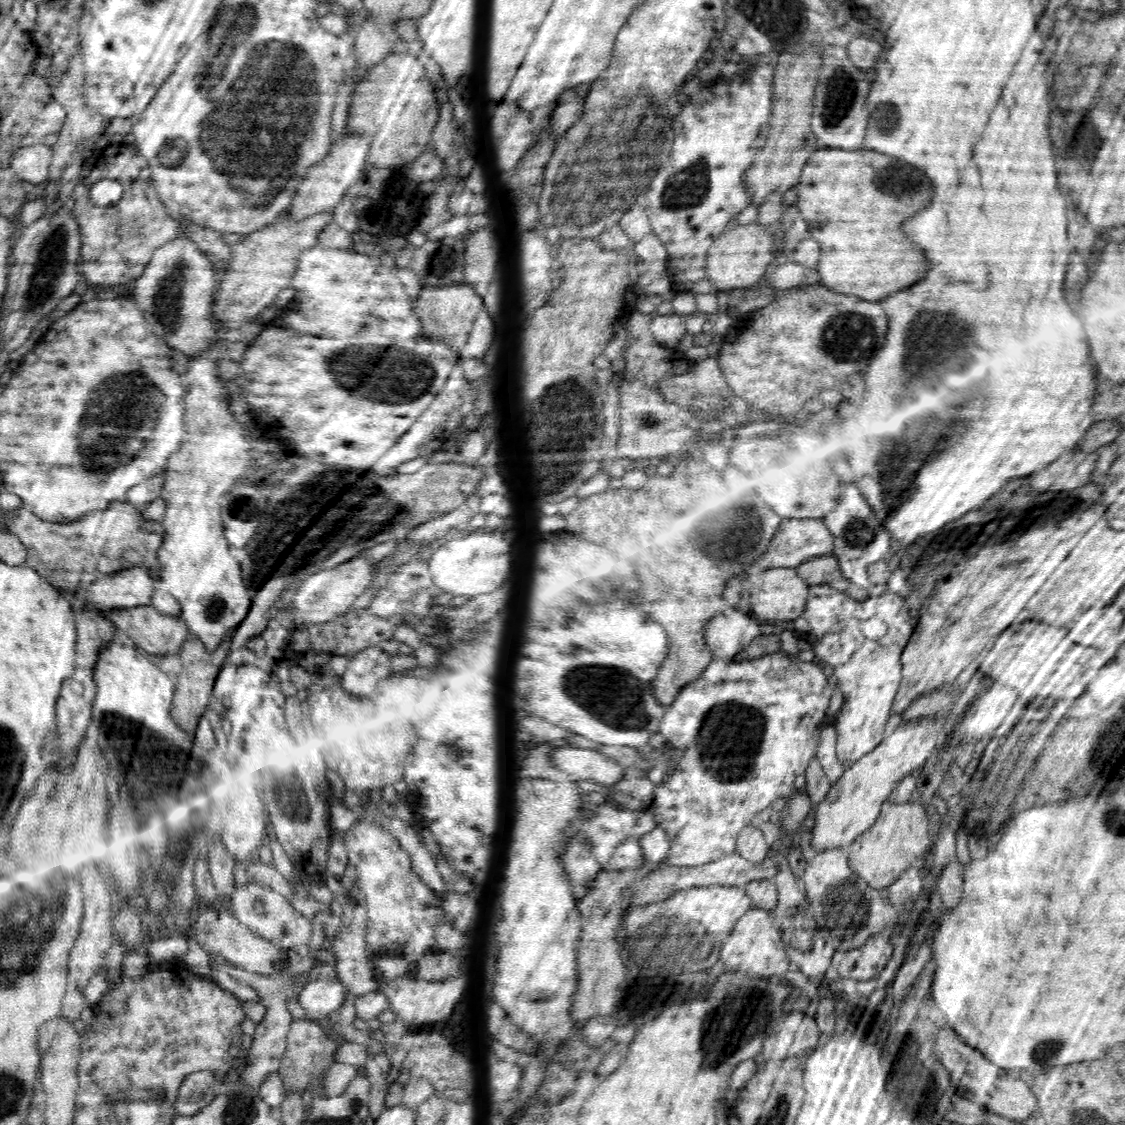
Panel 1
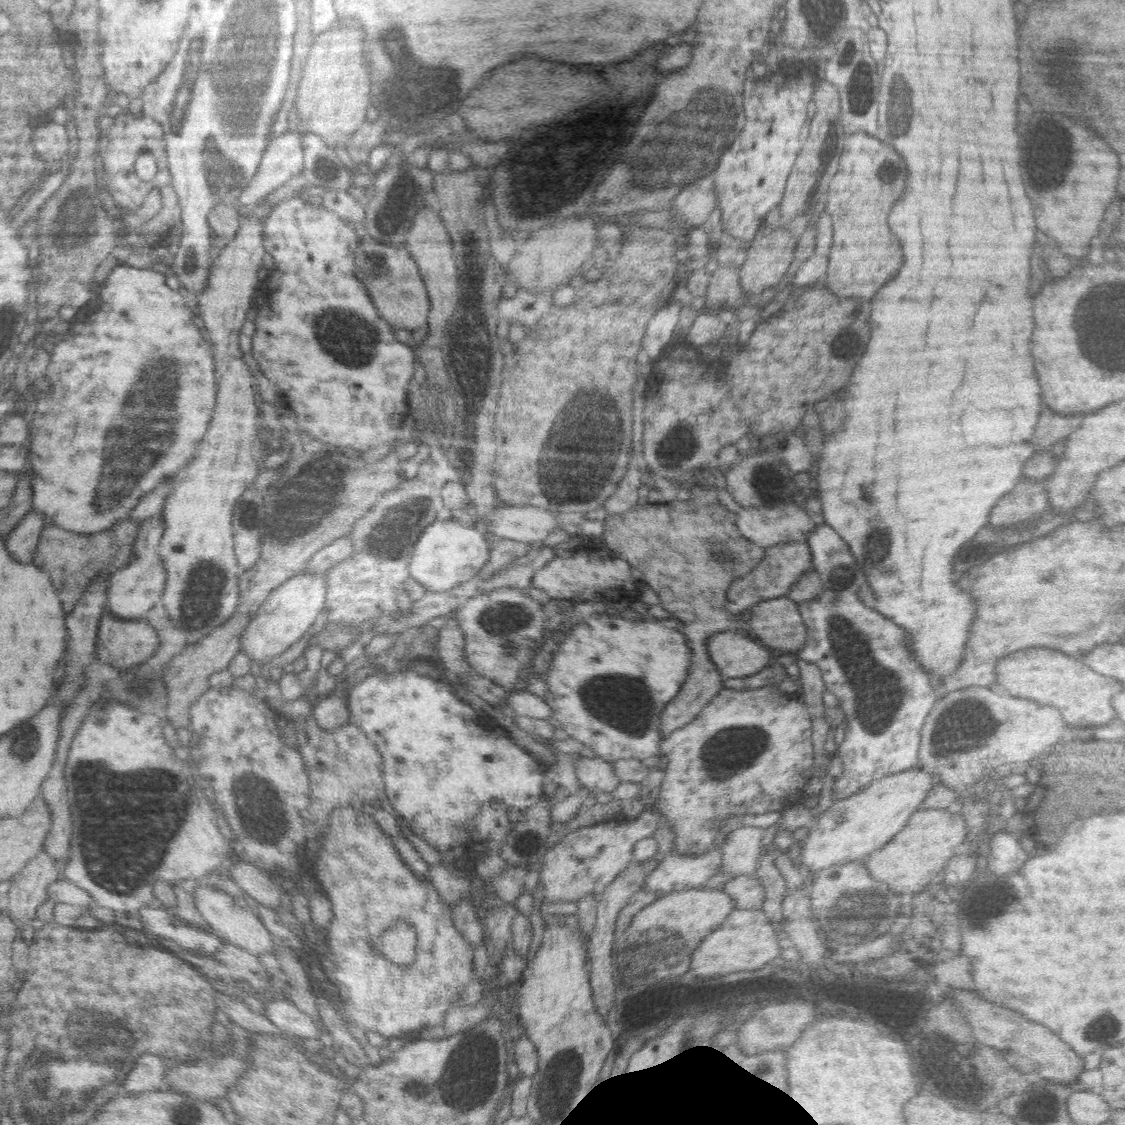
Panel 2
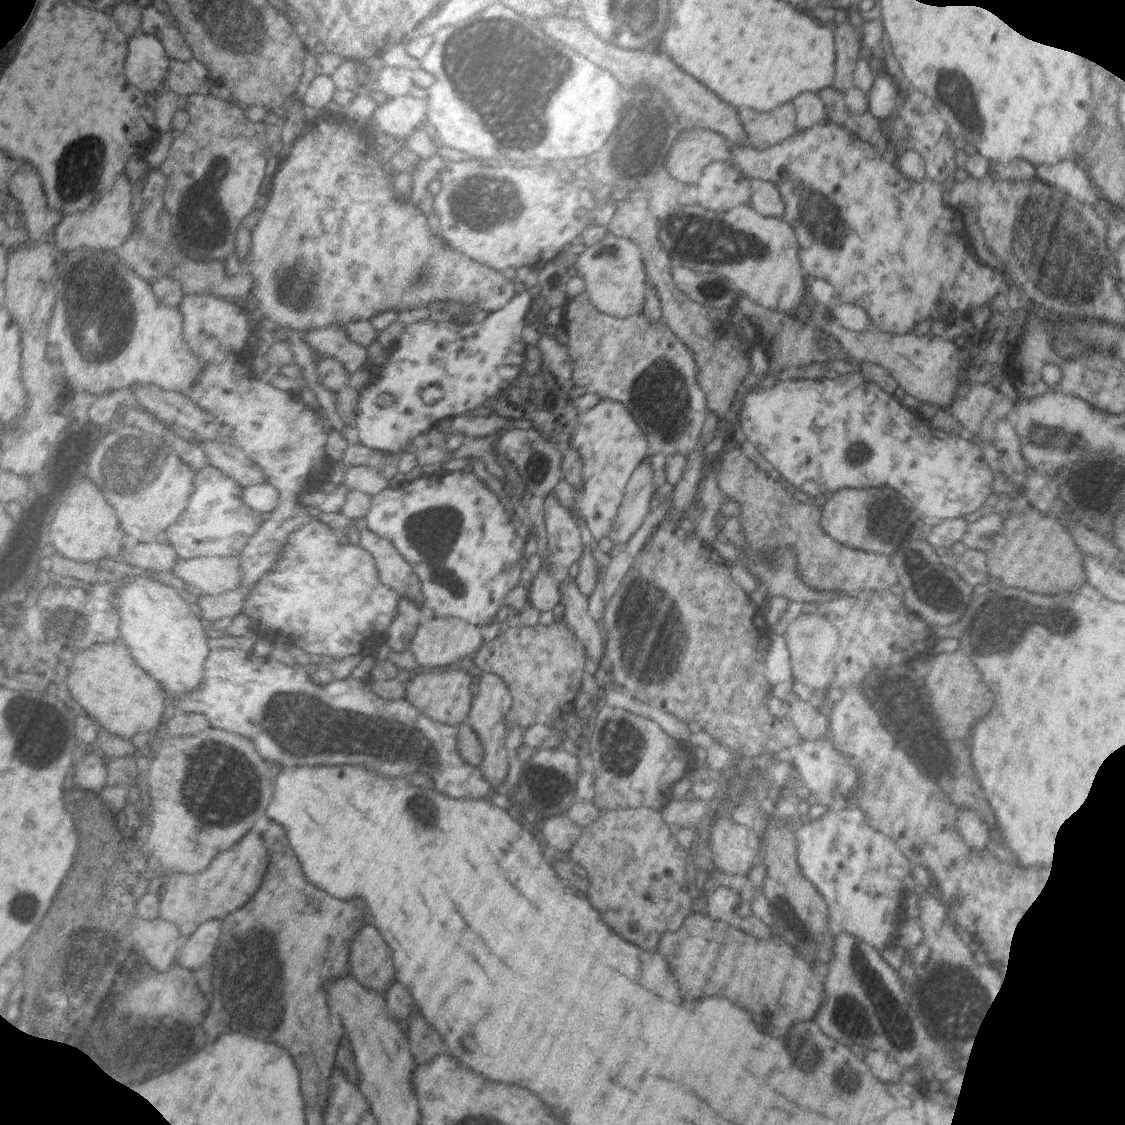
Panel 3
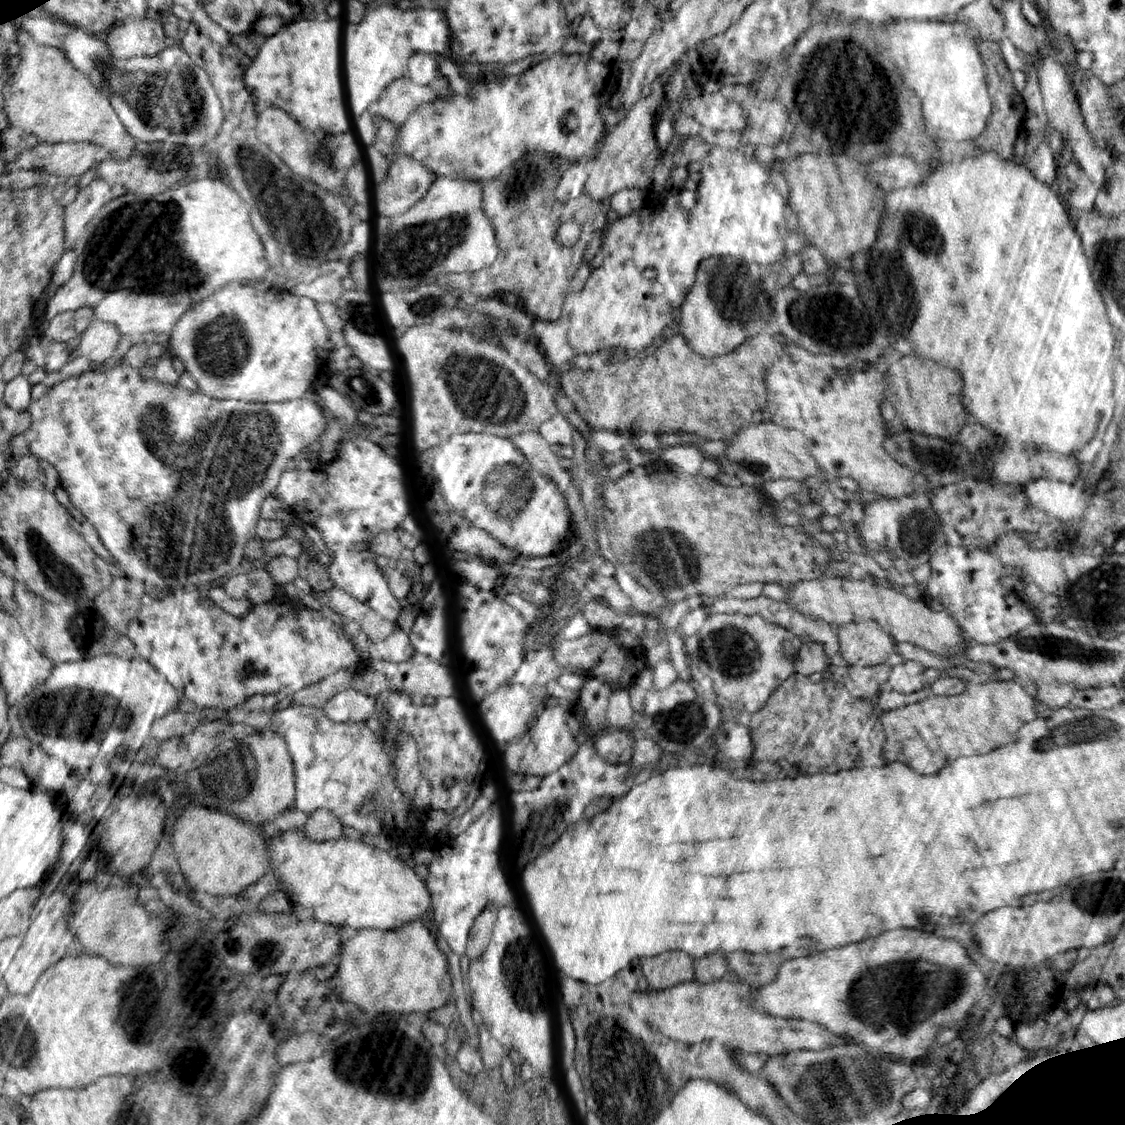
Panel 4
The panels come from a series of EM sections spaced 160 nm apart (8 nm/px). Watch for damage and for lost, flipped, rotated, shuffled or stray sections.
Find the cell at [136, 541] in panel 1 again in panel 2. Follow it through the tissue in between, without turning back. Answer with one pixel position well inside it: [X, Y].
[74, 562]

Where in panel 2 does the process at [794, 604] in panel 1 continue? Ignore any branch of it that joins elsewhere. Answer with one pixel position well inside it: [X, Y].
[778, 625]

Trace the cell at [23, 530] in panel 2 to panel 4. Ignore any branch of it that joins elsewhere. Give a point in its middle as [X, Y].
[402, 96]

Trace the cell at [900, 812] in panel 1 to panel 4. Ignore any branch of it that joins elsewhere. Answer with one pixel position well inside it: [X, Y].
[402, 971]

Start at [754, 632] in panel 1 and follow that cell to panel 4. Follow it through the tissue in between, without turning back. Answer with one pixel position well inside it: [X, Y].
[507, 709]

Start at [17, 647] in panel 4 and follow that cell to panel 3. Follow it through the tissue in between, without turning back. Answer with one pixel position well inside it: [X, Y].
[108, 221]

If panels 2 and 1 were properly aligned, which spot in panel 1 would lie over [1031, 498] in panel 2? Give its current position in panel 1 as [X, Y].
[1063, 483]

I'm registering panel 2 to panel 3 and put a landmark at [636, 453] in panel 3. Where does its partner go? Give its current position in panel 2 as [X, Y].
[446, 537]

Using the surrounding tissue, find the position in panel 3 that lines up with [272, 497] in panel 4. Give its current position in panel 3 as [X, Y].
[394, 320]

